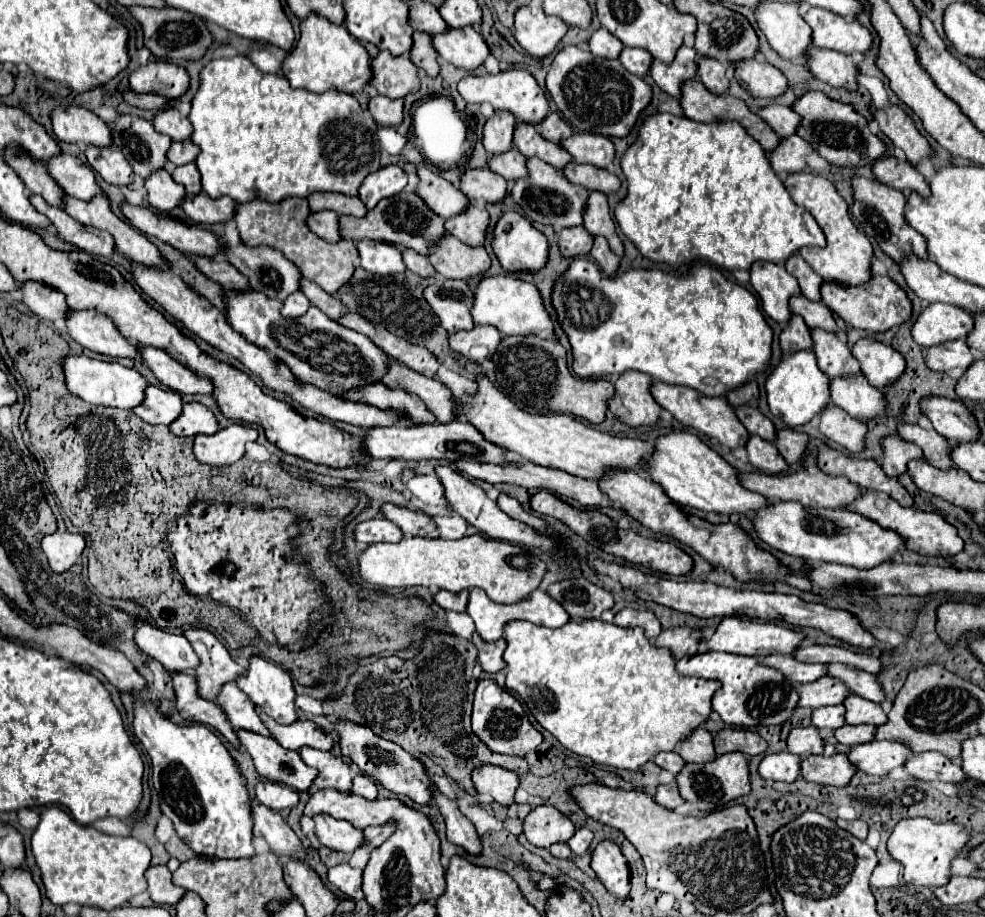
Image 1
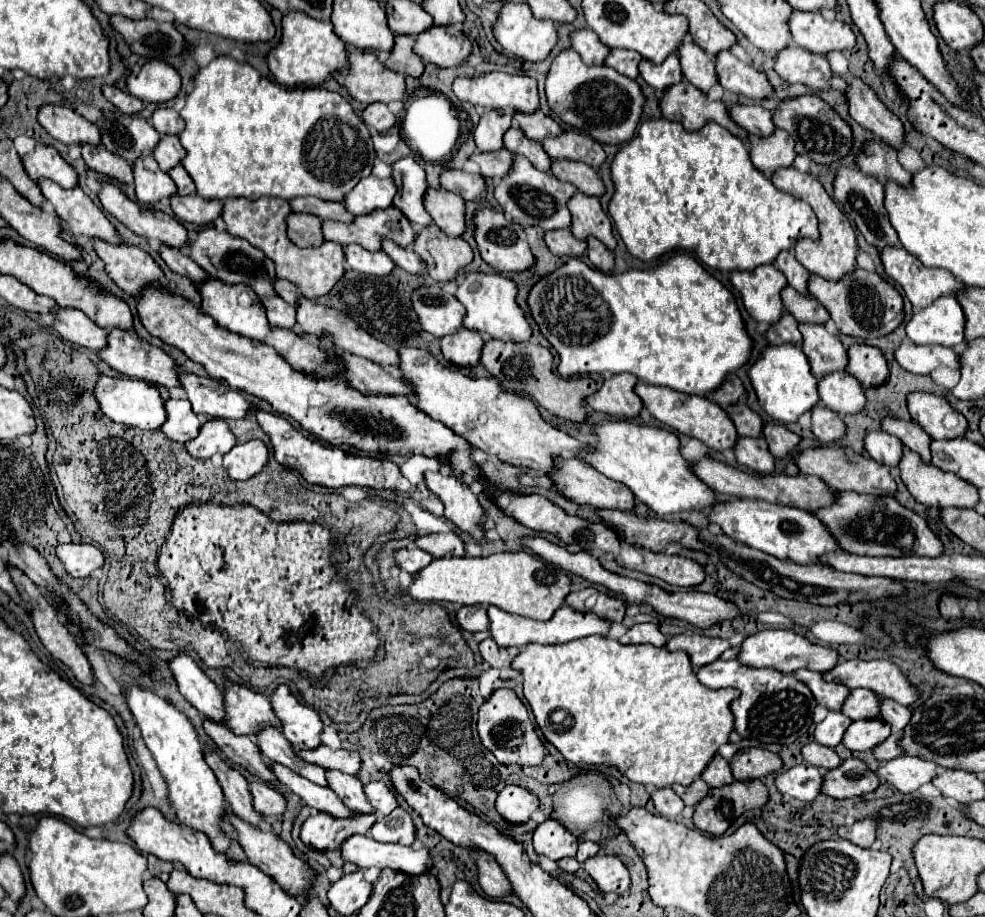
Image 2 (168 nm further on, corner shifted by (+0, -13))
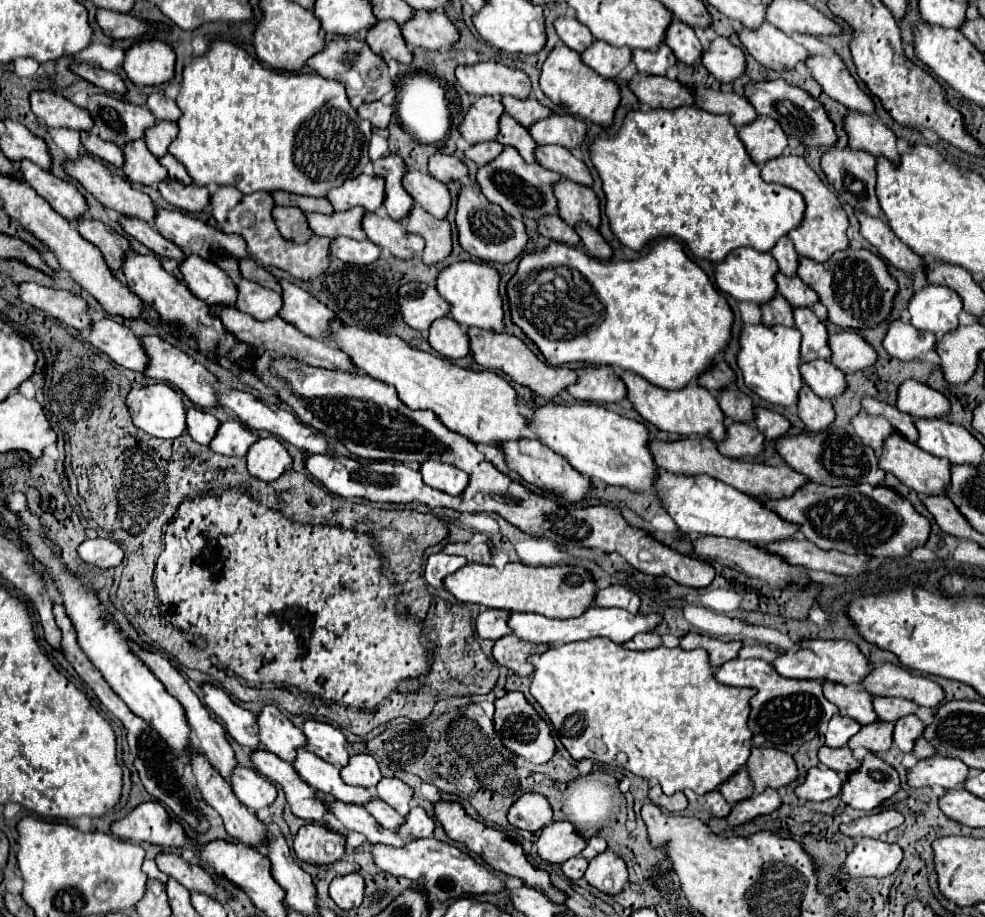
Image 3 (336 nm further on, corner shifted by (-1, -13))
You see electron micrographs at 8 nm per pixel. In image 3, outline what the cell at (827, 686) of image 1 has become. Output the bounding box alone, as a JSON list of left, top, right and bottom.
[872,697,918,721]

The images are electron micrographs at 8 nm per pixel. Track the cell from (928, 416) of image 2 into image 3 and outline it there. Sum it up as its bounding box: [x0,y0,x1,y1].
[896,379,950,419]

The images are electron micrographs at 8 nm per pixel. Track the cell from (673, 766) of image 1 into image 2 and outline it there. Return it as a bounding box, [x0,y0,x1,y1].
[673,779,709,807]

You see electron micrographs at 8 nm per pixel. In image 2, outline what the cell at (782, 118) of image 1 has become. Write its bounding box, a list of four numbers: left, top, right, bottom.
[727,105,775,135]

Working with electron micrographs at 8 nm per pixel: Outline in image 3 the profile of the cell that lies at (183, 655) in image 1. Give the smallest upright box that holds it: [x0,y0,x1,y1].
[200,683,260,751]

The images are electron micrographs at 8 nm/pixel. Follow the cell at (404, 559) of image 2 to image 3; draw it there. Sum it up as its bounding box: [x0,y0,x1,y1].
[424,553,468,587]

